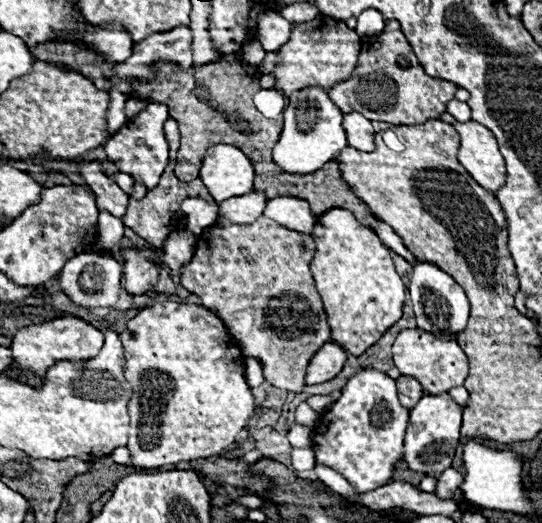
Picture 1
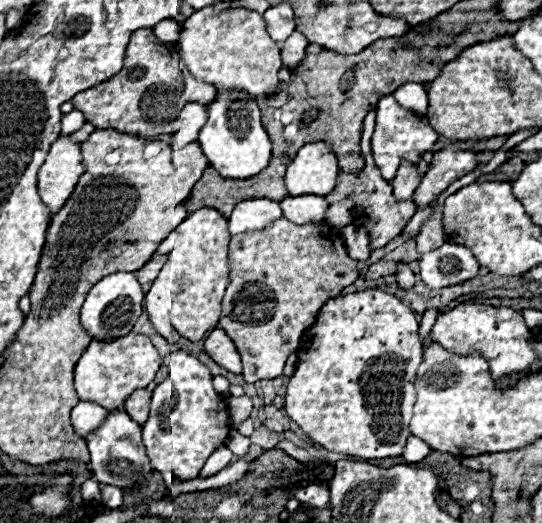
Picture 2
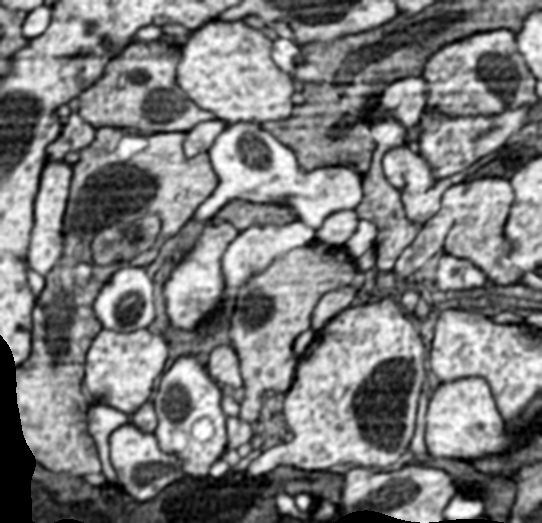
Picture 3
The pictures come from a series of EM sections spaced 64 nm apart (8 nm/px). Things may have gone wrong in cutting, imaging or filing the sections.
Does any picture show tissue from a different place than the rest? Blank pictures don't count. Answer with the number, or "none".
none

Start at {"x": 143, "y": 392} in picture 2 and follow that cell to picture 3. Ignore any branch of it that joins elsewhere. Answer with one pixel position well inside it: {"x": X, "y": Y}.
{"x": 145, "y": 419}

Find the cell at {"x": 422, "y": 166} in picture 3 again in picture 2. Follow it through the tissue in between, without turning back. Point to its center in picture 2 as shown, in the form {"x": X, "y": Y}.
{"x": 408, "y": 179}

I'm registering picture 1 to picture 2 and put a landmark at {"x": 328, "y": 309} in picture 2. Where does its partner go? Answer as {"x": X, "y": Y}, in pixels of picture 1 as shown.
{"x": 216, "y": 317}

